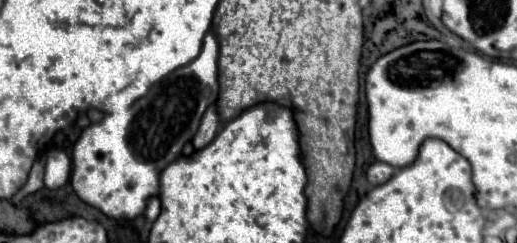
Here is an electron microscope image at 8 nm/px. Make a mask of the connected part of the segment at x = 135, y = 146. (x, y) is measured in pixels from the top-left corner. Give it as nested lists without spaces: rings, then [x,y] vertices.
[[[209,31],[205,35],[199,57],[191,61],[191,65],[179,67],[171,75],[157,81],[149,89],[149,95],[135,101],[127,111],[115,111],[115,113],[104,111],[103,121],[93,123],[81,131],[71,153],[73,159],[71,185],[81,201],[97,207],[99,211],[115,219],[121,217],[133,219],[145,211],[147,201],[159,195],[159,173],[169,165],[169,161],[175,161],[181,155],[183,145],[197,133],[205,109],[217,101],[217,91],[219,91],[217,57],[219,57],[219,45],[215,35]]]

